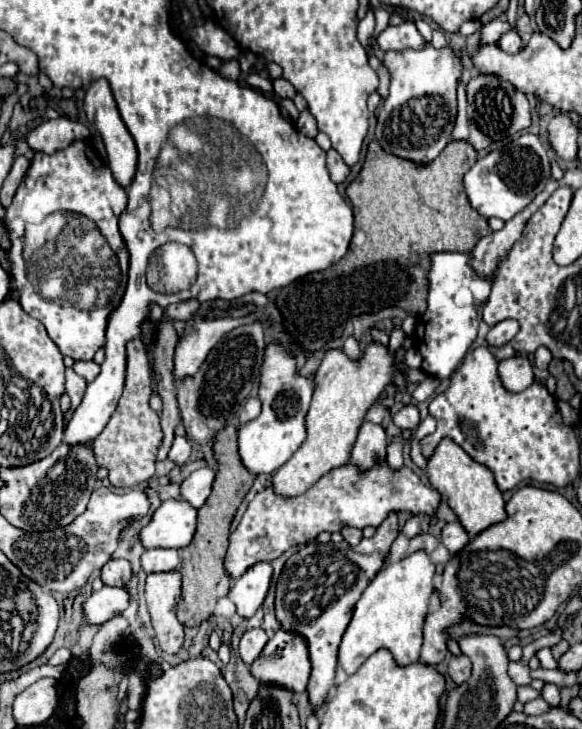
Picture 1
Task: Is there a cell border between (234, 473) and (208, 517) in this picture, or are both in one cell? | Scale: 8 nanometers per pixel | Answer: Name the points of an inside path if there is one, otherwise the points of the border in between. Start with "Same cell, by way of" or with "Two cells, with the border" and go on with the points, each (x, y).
Same cell, by way of (226, 497)

